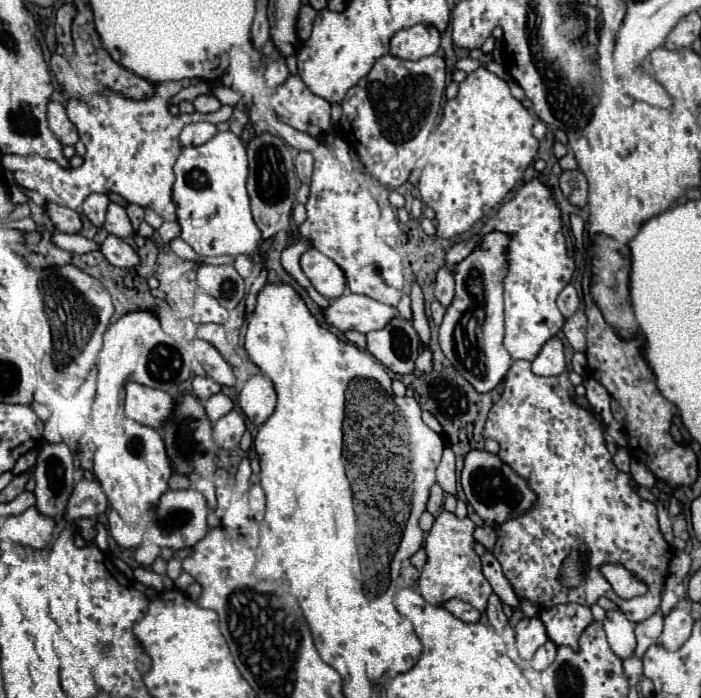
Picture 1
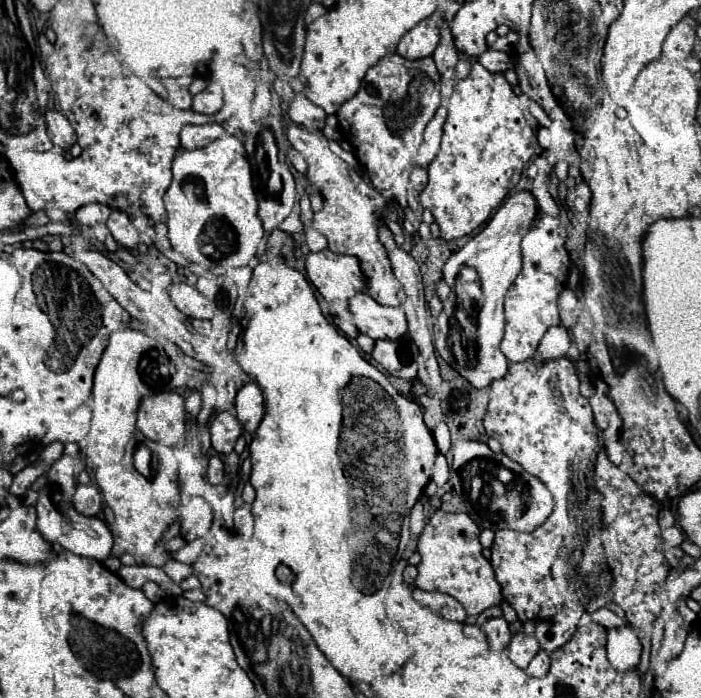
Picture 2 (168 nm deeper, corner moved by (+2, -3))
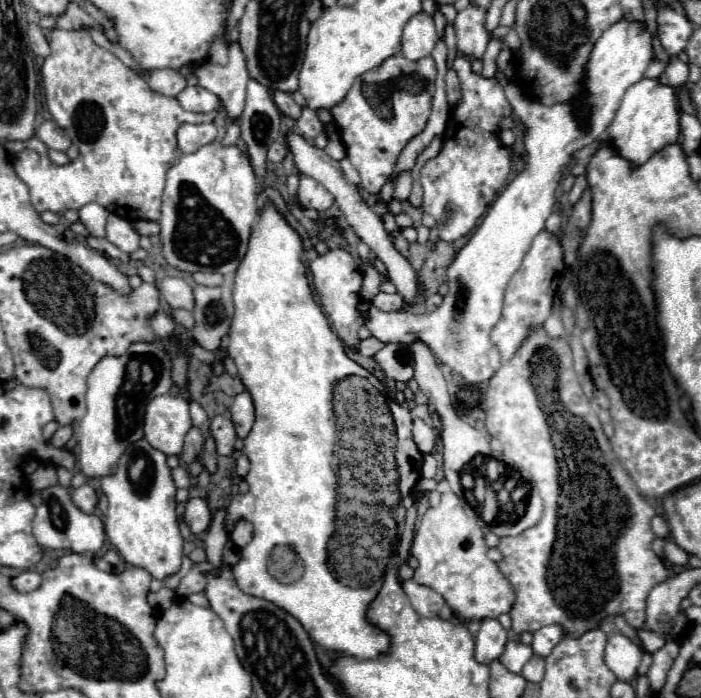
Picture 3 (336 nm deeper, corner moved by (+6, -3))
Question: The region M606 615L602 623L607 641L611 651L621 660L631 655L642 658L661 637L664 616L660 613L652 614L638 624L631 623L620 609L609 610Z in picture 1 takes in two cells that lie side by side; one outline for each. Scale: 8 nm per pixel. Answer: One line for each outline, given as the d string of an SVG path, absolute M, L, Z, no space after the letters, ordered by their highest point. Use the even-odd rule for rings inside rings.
M620 609L609 610L606 615L602 623L609 647L618 658L625 660L634 655L637 644L634 623L631 623Z
M660 613L652 614L643 622L634 624L634 633L637 639L637 644L634 650L634 655L642 658L652 645L658 643L658 638L661 637L662 628L664 626L664 616Z

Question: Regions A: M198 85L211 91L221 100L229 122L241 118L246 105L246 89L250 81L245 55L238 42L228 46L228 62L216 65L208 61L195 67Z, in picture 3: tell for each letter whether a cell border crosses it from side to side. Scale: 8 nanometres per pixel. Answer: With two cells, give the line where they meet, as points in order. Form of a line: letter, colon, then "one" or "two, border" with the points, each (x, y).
A: one

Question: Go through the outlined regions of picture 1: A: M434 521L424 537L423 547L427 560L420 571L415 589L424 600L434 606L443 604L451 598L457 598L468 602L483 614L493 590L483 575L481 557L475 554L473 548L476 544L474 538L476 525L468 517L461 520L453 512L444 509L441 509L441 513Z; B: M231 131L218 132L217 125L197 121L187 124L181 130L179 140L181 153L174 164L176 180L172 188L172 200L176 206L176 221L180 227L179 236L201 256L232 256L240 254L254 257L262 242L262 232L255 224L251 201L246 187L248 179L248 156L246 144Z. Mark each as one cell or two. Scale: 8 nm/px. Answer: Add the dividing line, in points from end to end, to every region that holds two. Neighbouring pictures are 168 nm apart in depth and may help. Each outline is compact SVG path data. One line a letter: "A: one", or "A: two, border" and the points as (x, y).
A: one
B: two, border (218, 132), (203, 143), (182, 147)

